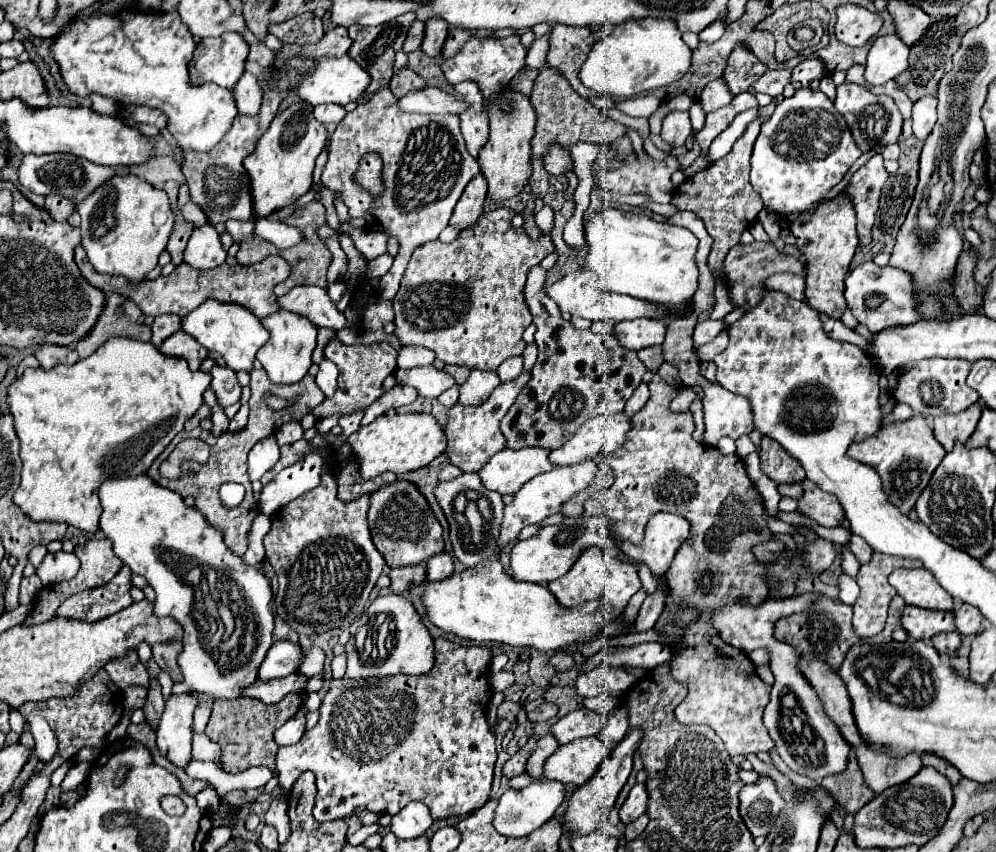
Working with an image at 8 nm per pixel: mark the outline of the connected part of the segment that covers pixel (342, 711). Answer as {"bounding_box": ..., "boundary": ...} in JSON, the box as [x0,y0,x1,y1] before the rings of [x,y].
{"bounding_box":[277,639,497,821],"boundary":[[[435,639],[435,669],[423,677],[385,677],[385,679],[371,679],[371,681],[345,681],[345,679],[329,679],[329,691],[323,697],[321,703],[321,717],[319,723],[305,731],[299,743],[291,747],[281,747],[277,753],[277,771],[279,771],[279,783],[283,789],[291,789],[291,785],[297,781],[297,777],[303,771],[313,771],[317,775],[317,799],[313,807],[313,817],[317,821],[335,821],[343,819],[353,813],[355,807],[365,807],[373,813],[399,813],[405,805],[411,801],[421,801],[429,807],[433,819],[449,819],[459,815],[469,815],[477,811],[483,803],[489,799],[491,781],[493,781],[493,767],[497,761],[497,749],[495,749],[495,735],[491,727],[487,725],[485,713],[491,699],[491,689],[487,683],[489,677],[489,661],[491,661],[491,649],[489,647],[461,647],[457,643],[451,643],[447,639]]]}

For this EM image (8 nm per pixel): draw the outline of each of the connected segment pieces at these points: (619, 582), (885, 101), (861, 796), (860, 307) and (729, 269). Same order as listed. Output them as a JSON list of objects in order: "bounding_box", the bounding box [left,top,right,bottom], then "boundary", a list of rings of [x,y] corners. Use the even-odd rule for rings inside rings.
[{"bounding_box":[549,547,641,617],"boundary":[[[589,547],[581,553],[579,561],[565,573],[563,577],[555,579],[549,583],[549,591],[555,595],[555,599],[563,607],[579,607],[581,603],[595,601],[595,599],[605,599],[603,605],[607,605],[607,611],[615,617],[621,615],[629,603],[629,599],[641,589],[641,581],[637,577],[635,565],[629,561],[611,561],[607,559],[601,549]]]},{"bounding_box":[835,83,903,151],"boundary":[[[843,83],[837,87],[837,99],[835,99],[835,109],[845,117],[853,137],[855,137],[855,143],[861,147],[861,151],[867,151],[871,147],[877,147],[877,145],[889,145],[889,143],[895,143],[897,137],[901,135],[901,123],[903,123],[903,117],[899,111],[895,111],[895,101],[887,95],[875,95],[871,93],[869,89],[857,85],[857,83]],[[875,121],[887,121],[885,125],[885,131],[881,137],[875,135],[873,131],[873,125]]]},{"bounding_box":[821,753,875,813],"boundary":[[[851,753],[851,763],[847,765],[847,769],[843,773],[825,777],[821,781],[821,785],[825,789],[831,789],[831,793],[835,793],[835,797],[839,799],[841,809],[849,811],[849,813],[859,811],[865,803],[869,803],[875,797],[875,793],[863,781],[861,769],[855,761],[855,753]]]},{"bounding_box":[845,261,921,333],"boundary":[[[867,261],[855,267],[845,279],[845,299],[855,319],[873,333],[881,333],[889,327],[907,327],[921,321],[911,273],[891,265],[879,267],[873,261]]]},{"bounding_box":[725,243,805,309],"boundary":[[[751,243],[751,245],[737,245],[727,253],[725,259],[725,279],[729,283],[729,295],[731,301],[735,303],[735,307],[743,307],[743,309],[753,309],[753,305],[757,305],[765,293],[763,289],[763,281],[773,275],[773,273],[801,273],[805,269],[805,265],[799,259],[787,257],[783,253],[779,253],[771,243]]]}]

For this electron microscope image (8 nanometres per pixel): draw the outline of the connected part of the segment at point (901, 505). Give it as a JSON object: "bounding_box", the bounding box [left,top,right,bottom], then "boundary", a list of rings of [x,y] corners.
{"bounding_box":[847,415,945,515],"boundary":[[[915,415],[909,421],[885,423],[879,429],[879,433],[867,437],[867,441],[851,445],[847,455],[859,463],[871,465],[881,475],[883,491],[887,493],[887,499],[901,513],[909,515],[915,509],[915,503],[923,493],[923,489],[929,485],[931,475],[935,473],[941,459],[945,457],[945,449],[939,441],[935,441],[933,429],[925,423],[925,419],[921,415]]]}

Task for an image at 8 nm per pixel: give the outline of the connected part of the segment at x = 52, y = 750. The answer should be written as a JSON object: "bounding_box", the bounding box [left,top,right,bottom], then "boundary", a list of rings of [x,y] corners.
{"bounding_box":[25,715,57,761],"boundary":[[[27,715],[25,723],[29,725],[31,735],[37,743],[39,759],[41,761],[51,761],[51,757],[57,753],[57,741],[55,741],[55,735],[53,735],[49,723],[39,715]]]}

